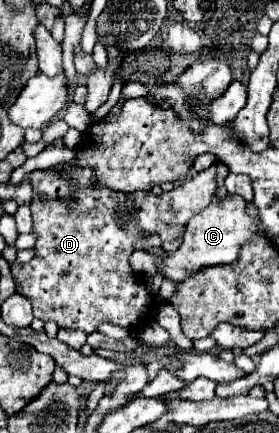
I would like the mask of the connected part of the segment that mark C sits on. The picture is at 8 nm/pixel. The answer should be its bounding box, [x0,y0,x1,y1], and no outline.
[157,194,263,282]

